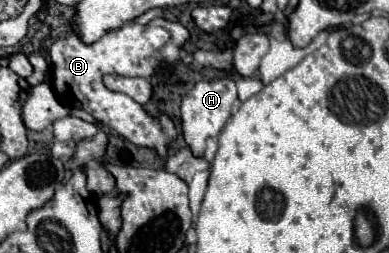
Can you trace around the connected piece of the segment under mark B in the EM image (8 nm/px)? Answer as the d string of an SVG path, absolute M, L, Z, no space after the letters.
M153 19L147 25L125 23L119 29L109 29L91 45L85 45L75 33L65 33L49 49L53 91L63 105L85 109L95 117L95 121L109 125L131 143L139 147L153 147L161 157L165 157L169 143L177 135L173 121L165 115L161 119L151 119L137 101L107 89L103 85L103 75L113 73L123 77L151 77L159 65L171 67L177 63L179 49L187 39L189 31L183 25L167 19Z

